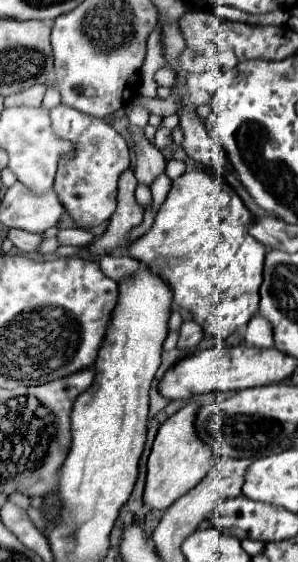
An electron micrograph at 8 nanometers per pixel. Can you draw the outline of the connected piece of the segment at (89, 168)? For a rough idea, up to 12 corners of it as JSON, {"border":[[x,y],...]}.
{"border":[[68,105],[54,131],[76,145],[54,191],[82,229],[116,211],[126,139],[104,119]]}

